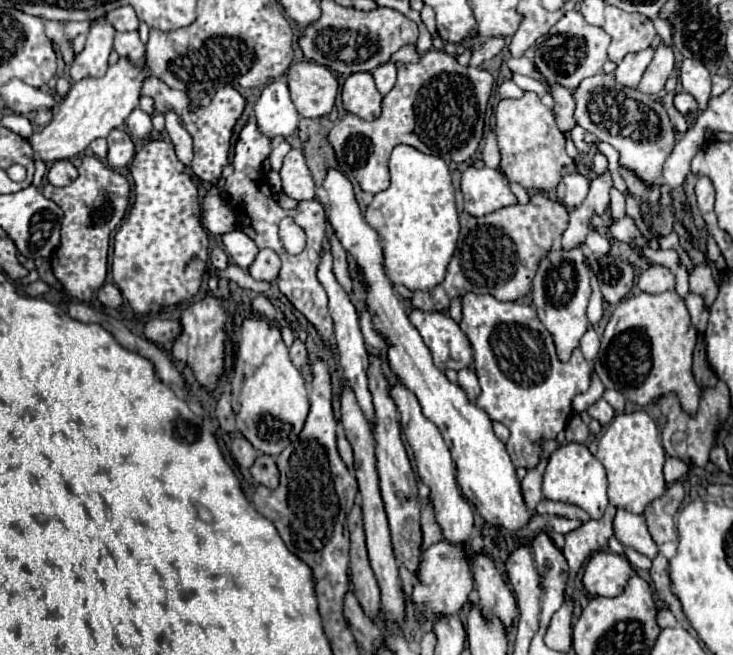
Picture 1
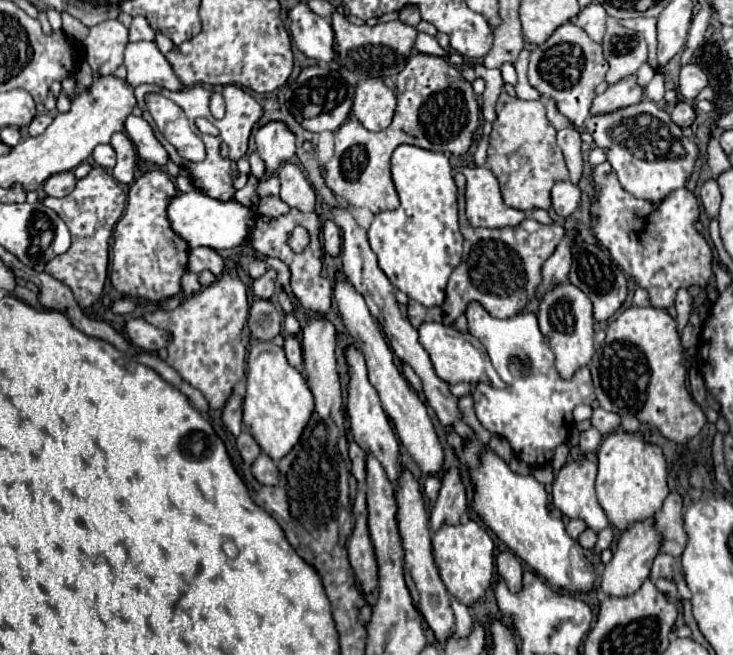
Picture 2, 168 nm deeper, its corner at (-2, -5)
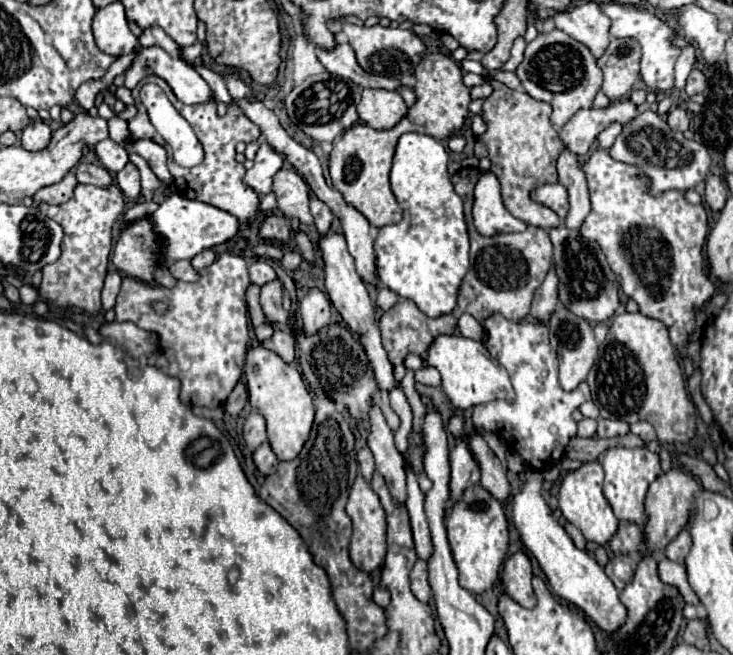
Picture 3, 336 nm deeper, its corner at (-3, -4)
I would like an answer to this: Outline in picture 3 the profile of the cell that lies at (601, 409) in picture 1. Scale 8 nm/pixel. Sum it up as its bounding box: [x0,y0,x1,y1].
[597,420,629,438]

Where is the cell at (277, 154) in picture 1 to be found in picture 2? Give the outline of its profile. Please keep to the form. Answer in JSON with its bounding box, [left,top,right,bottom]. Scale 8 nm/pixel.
[258,175,280,197]

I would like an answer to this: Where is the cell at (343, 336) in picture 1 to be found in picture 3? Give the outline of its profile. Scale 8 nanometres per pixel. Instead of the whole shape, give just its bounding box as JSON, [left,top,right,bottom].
[367,406,407,504]

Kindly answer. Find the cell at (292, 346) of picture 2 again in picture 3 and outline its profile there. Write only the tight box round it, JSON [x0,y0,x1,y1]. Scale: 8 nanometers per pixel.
[259,330,295,364]

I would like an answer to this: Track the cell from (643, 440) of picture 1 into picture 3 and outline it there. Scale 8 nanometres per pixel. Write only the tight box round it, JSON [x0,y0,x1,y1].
[603,446,661,524]

